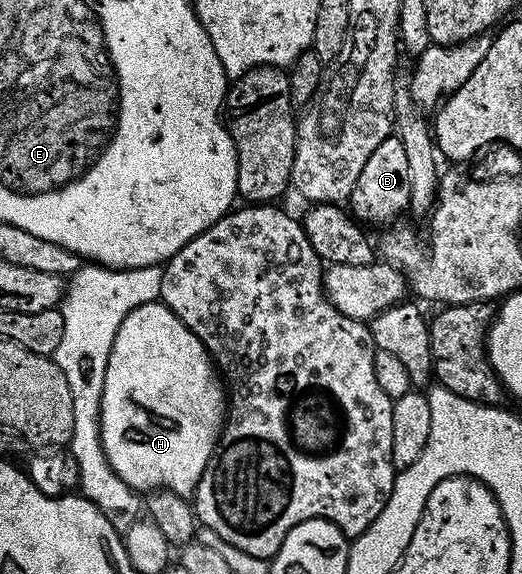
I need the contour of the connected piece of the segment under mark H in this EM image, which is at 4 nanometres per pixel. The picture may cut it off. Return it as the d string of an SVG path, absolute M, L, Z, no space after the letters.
M166 304L138 305L114 337L102 389L100 441L114 473L137 493L173 491L191 496L216 451L225 422L226 387L200 338Z

